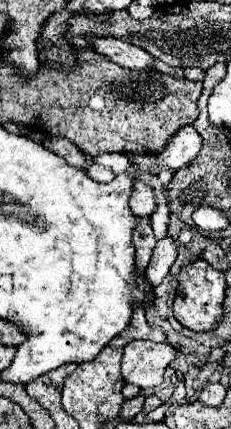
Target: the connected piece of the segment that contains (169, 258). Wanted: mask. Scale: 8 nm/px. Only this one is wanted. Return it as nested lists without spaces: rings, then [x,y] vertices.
[[[163,237],[161,241],[157,241],[157,247],[155,247],[153,255],[151,255],[151,261],[149,261],[147,269],[145,269],[145,279],[147,279],[151,289],[161,285],[161,281],[169,273],[171,265],[175,263],[175,259],[177,259],[175,241],[171,237]]]

